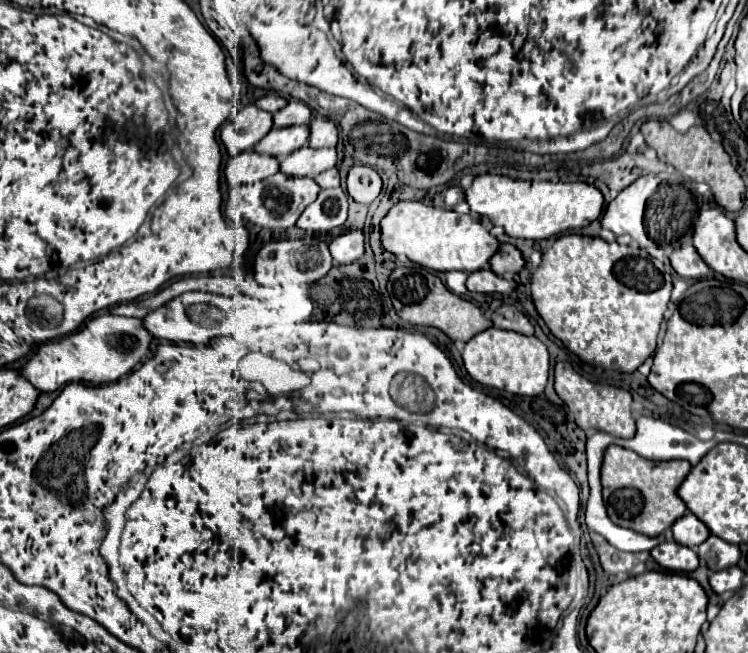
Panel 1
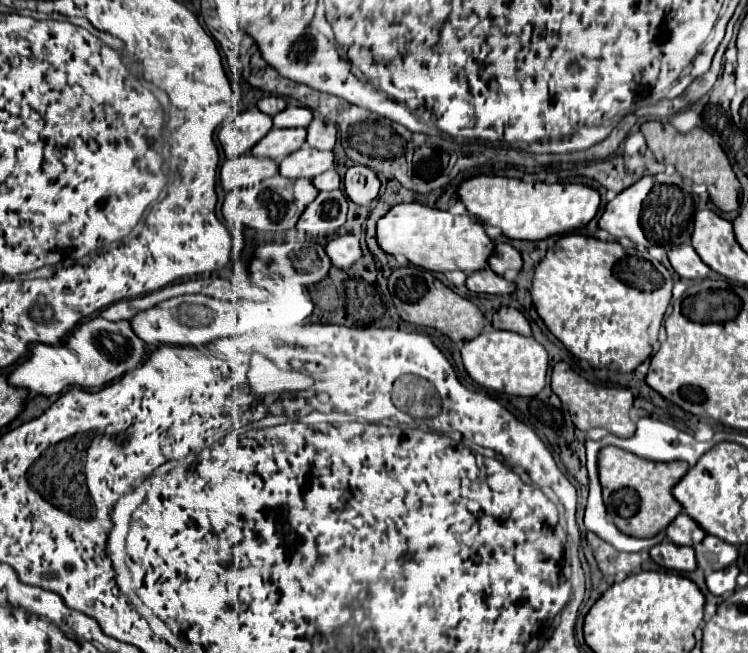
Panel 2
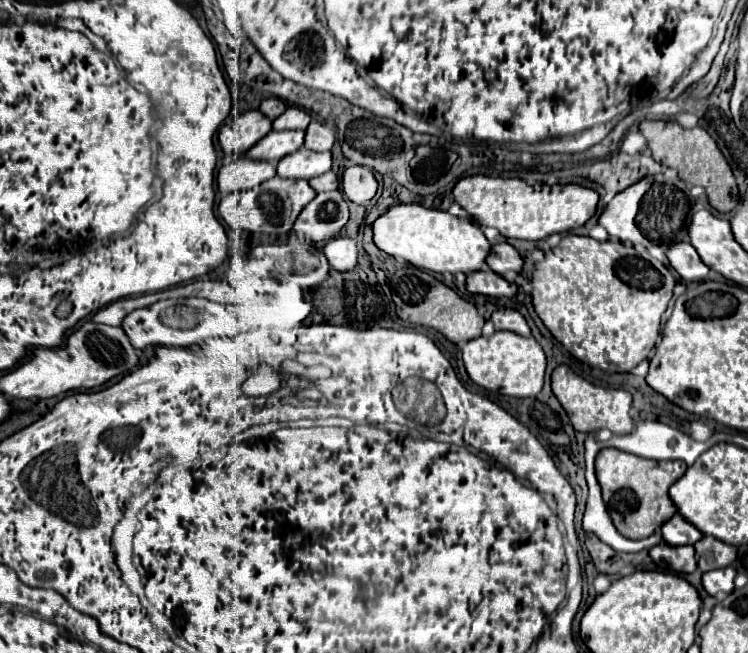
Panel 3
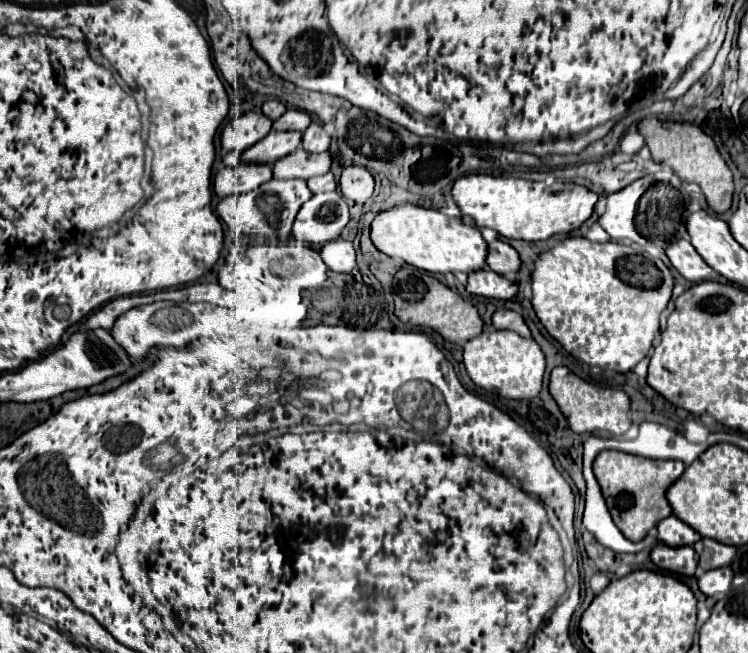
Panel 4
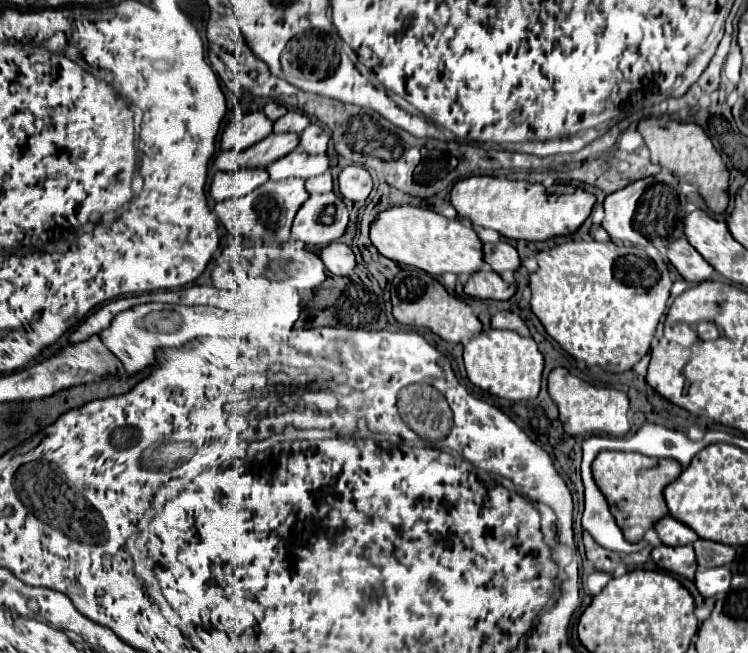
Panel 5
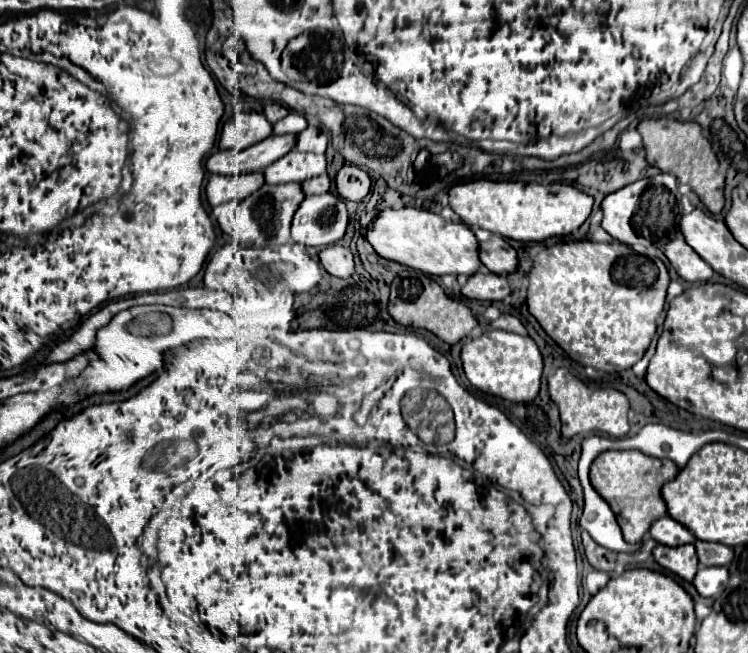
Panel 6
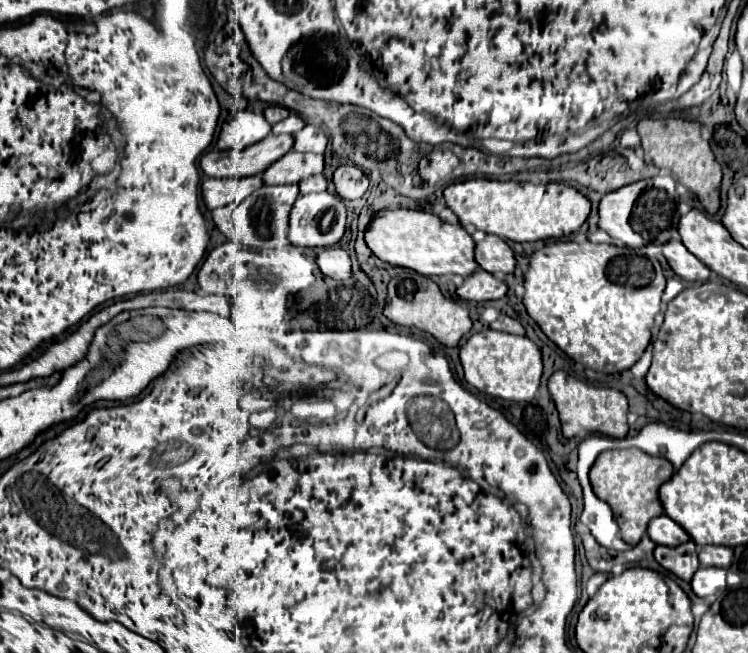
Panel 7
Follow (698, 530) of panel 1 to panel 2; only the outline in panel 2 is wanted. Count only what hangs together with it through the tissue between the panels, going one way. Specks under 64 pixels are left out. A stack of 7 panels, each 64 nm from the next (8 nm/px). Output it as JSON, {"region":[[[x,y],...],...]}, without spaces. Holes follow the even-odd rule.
{"region":[[[684,512],[676,516],[676,520],[666,528],[666,532],[674,544],[684,544],[684,546],[694,546],[706,536],[706,532]]]}

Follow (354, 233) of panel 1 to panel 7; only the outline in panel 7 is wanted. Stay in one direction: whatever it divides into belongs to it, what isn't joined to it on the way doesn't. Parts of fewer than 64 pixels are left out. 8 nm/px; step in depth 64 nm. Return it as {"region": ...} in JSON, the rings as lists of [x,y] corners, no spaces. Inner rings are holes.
{"region":[[[326,248],[316,258],[322,274],[336,278],[336,280],[348,280],[352,276],[352,262],[346,250],[342,248]]]}

